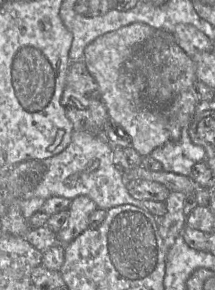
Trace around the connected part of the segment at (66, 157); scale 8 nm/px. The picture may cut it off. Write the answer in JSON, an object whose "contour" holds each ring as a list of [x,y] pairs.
{"contour":[[[74,130],[70,144],[61,153],[48,159],[40,160],[45,166],[45,174],[41,182],[22,198],[53,196],[73,200],[85,195],[92,199],[97,208],[108,210],[120,205],[135,205],[144,208],[142,201],[134,199],[126,188],[125,176],[119,172],[112,160],[113,148],[102,135],[94,135]]]}

